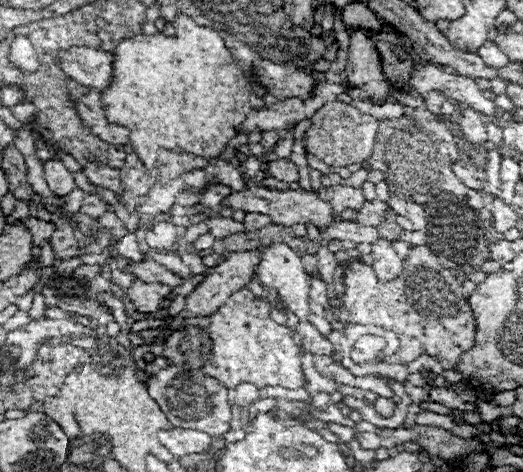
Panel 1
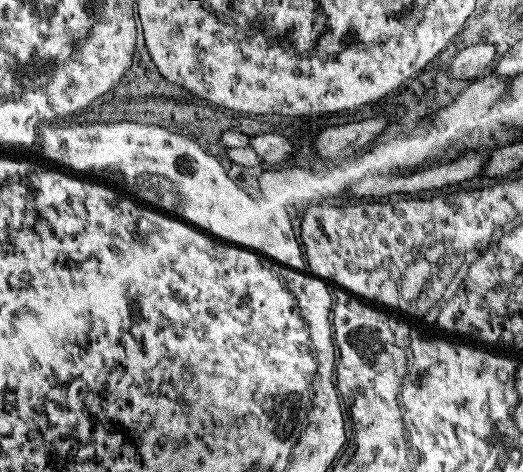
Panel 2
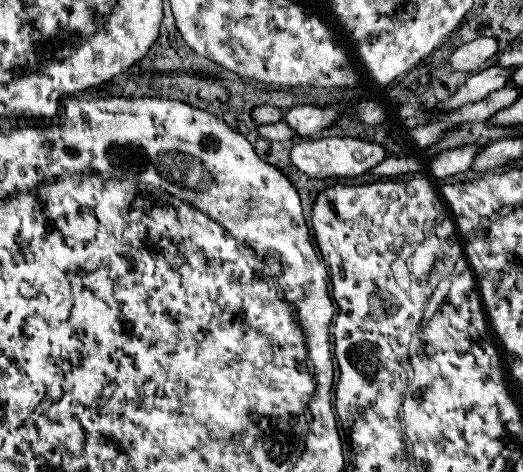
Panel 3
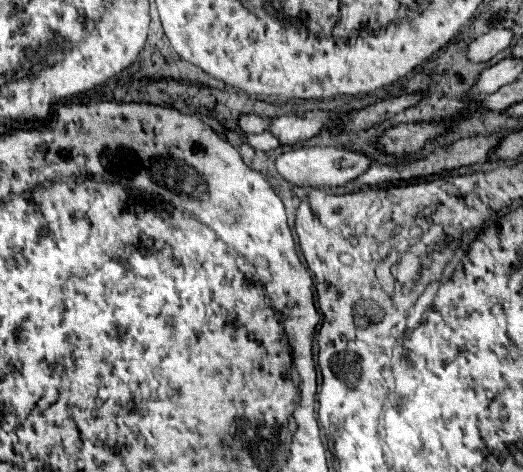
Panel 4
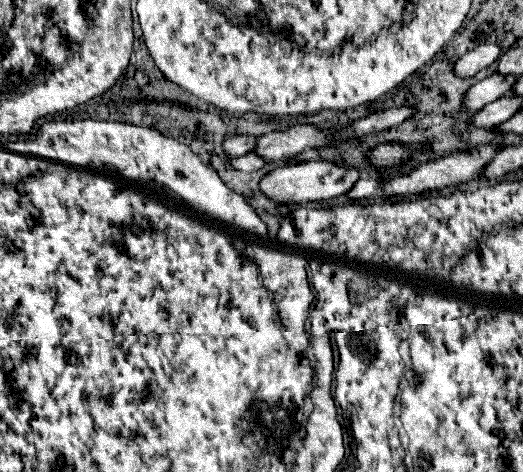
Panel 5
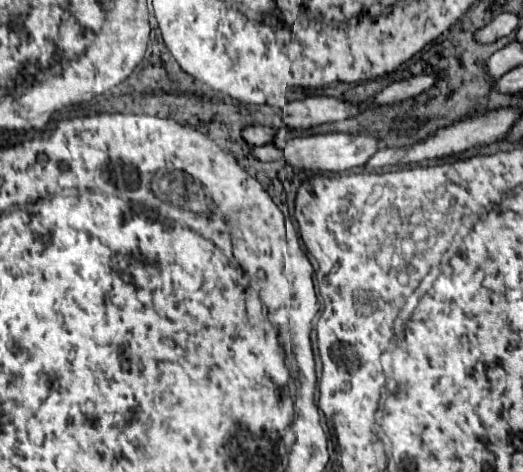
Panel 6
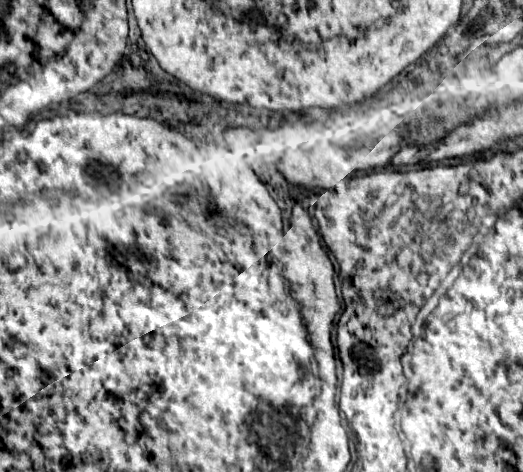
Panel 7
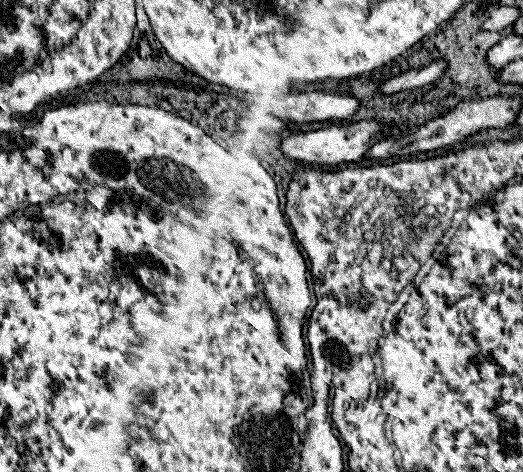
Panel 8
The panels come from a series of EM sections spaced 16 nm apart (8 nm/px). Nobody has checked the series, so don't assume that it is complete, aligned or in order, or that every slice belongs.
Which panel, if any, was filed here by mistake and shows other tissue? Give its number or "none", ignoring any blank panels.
1

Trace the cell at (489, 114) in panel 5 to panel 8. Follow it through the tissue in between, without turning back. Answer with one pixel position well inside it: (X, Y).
(522, 71)

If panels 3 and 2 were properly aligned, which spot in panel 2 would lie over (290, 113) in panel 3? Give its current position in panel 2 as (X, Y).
(258, 139)

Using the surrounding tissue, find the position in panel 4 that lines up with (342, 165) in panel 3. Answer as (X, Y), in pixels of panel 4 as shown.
(323, 175)

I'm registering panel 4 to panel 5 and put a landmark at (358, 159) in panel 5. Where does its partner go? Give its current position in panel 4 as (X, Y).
(374, 143)

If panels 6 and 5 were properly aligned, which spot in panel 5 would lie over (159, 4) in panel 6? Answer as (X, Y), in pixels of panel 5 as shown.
(144, 9)

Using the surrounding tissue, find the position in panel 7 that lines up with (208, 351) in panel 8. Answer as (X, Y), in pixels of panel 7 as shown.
(216, 340)

